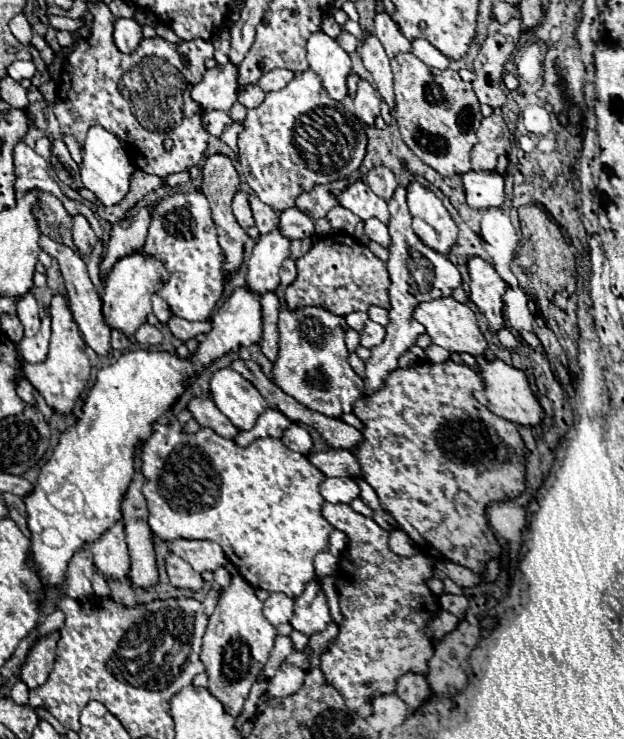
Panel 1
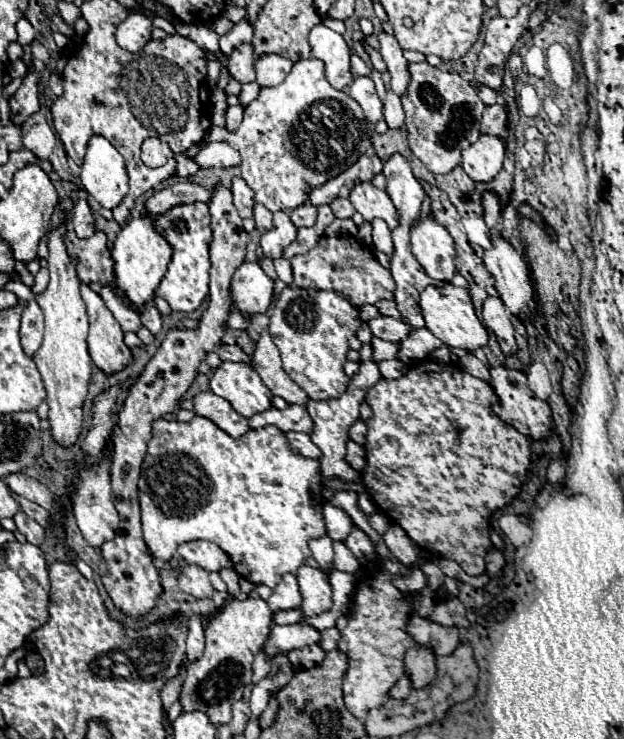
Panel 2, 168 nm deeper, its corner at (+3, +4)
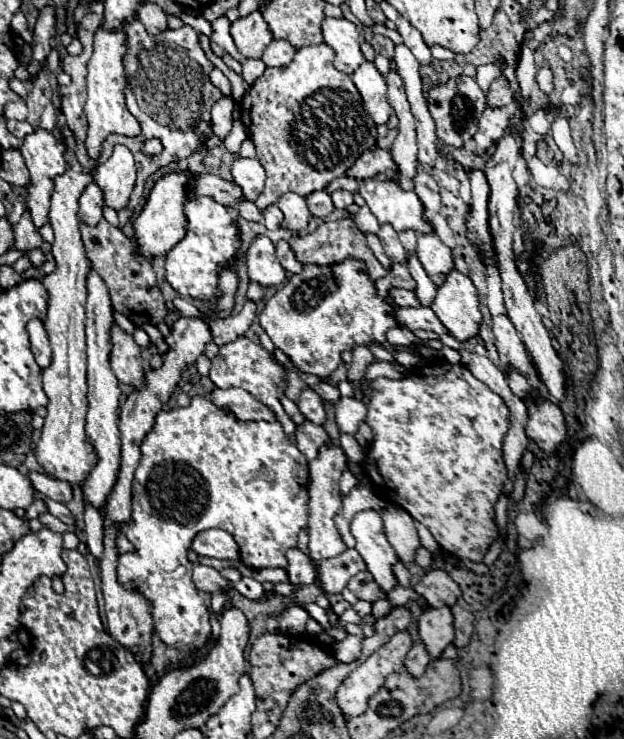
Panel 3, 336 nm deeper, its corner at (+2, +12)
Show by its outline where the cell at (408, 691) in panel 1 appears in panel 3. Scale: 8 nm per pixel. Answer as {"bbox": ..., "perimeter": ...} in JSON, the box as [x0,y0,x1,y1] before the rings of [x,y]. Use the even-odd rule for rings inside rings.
{"bbox":[418,606,454,658],"perimeter":[[[448,606],[442,608],[428,608],[418,620],[418,634],[420,640],[426,644],[432,658],[438,658],[442,650],[452,642],[454,628],[452,628],[452,612]]]}

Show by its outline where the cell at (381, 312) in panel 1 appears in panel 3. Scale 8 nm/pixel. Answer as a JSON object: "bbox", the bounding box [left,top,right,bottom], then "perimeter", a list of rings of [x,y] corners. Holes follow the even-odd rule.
{"bbox":[390,288,418,306],"perimeter":[[[394,288],[390,290],[390,294],[394,296],[394,300],[400,304],[400,306],[418,306],[418,298],[412,290],[402,290],[402,288]]]}

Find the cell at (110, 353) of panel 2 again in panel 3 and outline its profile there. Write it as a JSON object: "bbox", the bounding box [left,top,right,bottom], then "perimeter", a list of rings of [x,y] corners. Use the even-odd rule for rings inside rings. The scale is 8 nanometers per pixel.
{"bbox":[110,326,144,390],"perimeter":[[[118,326],[112,328],[112,356],[110,356],[110,366],[116,374],[116,378],[122,384],[128,384],[136,390],[144,388],[144,360],[140,356],[140,348],[134,342],[132,336],[124,334]]]}

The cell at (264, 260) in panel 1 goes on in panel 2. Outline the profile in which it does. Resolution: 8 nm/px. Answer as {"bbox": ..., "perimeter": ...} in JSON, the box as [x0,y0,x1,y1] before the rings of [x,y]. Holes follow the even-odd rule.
{"bbox":[261,212,297,260],"perimeter":[[[277,212],[275,214],[275,226],[261,236],[263,258],[279,260],[283,256],[283,250],[295,240],[295,236],[297,236],[297,228],[291,222],[289,214]]]}

